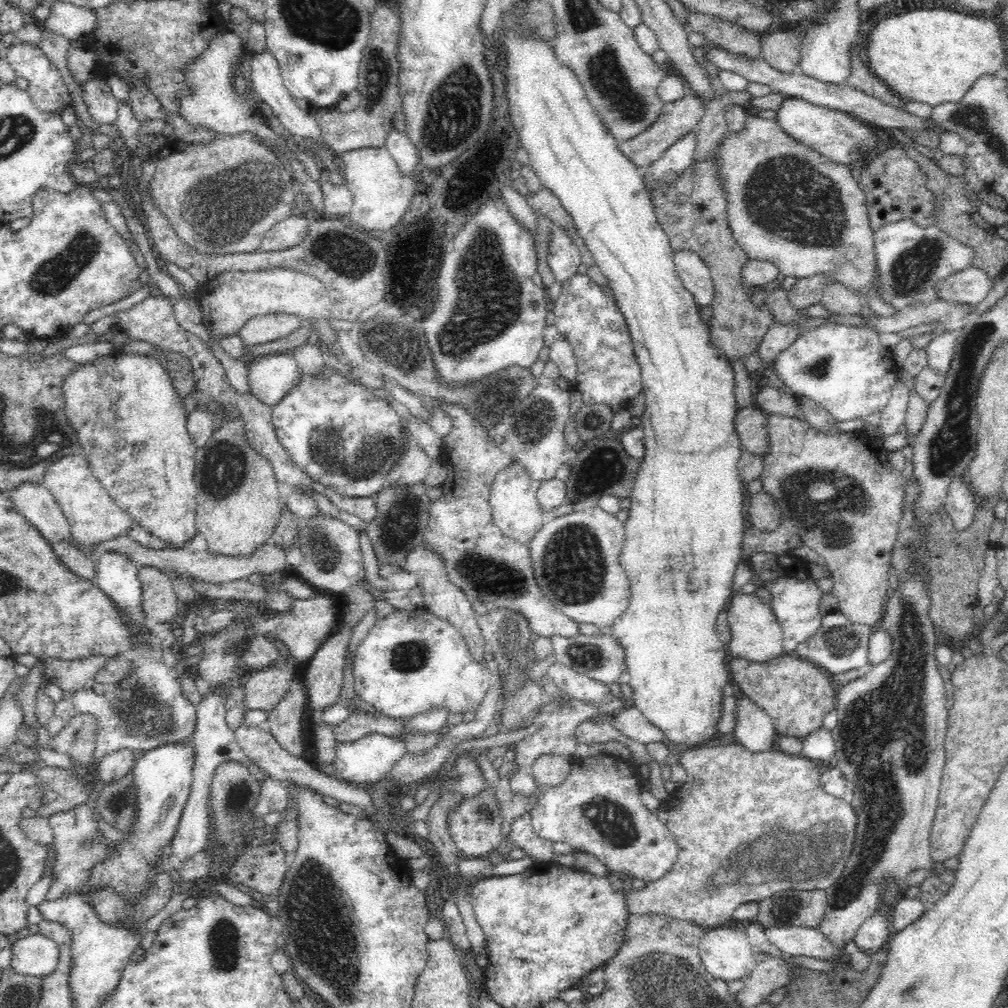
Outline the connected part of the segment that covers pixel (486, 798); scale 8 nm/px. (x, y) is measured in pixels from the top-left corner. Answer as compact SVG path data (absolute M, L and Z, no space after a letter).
M484 790L474 797L466 797L466 802L458 804L458 808L449 812L448 828L460 856L467 858L485 858L502 842L502 811L500 802L491 790Z

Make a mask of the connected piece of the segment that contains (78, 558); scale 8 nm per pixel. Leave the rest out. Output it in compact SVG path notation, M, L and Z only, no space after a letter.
M68 541L54 543L52 545L54 554L66 565L70 571L76 573L78 577L95 581L97 563L92 557L88 557L82 549Z

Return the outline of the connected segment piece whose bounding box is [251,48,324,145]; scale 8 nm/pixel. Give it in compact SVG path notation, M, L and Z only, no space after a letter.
M267 48L263 50L262 53L253 55L251 82L255 91L260 94L260 98L263 99L263 102L266 102L266 104L272 108L275 118L277 118L282 126L293 136L298 136L298 139L309 138L314 145L322 142L324 135L322 135L322 129L320 129L318 121L316 121L314 116L309 114L308 110L300 109L300 107L296 105L296 102L294 102L283 83L279 64L270 49Z

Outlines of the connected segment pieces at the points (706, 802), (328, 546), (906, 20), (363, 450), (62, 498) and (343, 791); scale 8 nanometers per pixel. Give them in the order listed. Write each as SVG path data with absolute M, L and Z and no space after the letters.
M740 743L728 745L718 744L717 746L698 746L678 749L681 761L678 766L683 767L687 773L687 782L679 784L679 787L670 794L665 811L668 814L666 826L674 835L679 850L675 863L658 880L646 883L646 886L639 891L632 889L625 894L625 904L630 915L632 914L663 914L667 918L686 920L696 926L712 930L721 927L722 924L732 920L732 914L737 906L742 903L764 900L766 897L782 892L784 889L796 889L801 891L826 890L831 887L843 873L846 861L851 855L853 842L855 841L856 816L853 808L841 798L832 797L821 786L821 772L823 763L817 760L810 760L797 755L789 755L780 750L767 750L764 752L750 752Z
M319 513L302 519L295 542L305 560L296 567L301 578L321 592L339 595L364 579L364 565L358 530L338 518Z
M949 9L910 10L880 20L868 38L868 62L875 74L903 101L924 102L928 106L955 103L964 95L980 76L1002 74L1005 65L1004 32L991 19L964 15Z
M326 366L323 375L311 377L301 371L298 384L278 404L272 406L272 424L293 464L300 470L304 469L312 480L348 498L374 497L388 483L389 472L404 452L405 421L391 405L378 399L372 389L359 381L352 383Z
M84 455L66 456L47 468L42 482L64 513L73 540L86 547L112 540L116 536L128 535L132 527L140 524L115 503L101 482L94 478L89 465Z
M242 725L235 728L234 735L236 737L236 742L238 742L238 746L240 746L246 758L248 758L250 762L254 762L256 766L259 766L260 770L267 777L271 777L287 785L314 790L318 795L331 797L341 804L346 803L358 806L360 809L364 809L364 814L362 814L364 818L370 818L367 817L367 815L375 811L376 807L374 806L372 798L370 798L370 795L362 789L360 785L356 786L353 783L342 781L336 776L330 777L322 773L317 766L310 765L303 757L292 756L292 754L287 753L286 749L278 744L278 741L276 741L272 734Z

